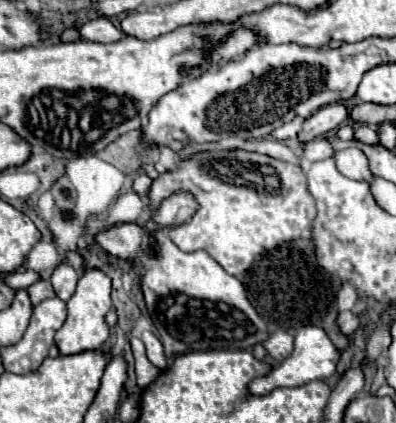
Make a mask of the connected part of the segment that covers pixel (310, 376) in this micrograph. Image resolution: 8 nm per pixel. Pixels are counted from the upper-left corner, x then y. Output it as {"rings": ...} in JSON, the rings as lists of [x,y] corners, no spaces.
{"rings":[[[304,326],[296,334],[294,352],[286,360],[282,360],[280,364],[272,366],[272,370],[268,374],[254,378],[248,384],[248,394],[266,396],[266,394],[270,394],[272,390],[276,390],[280,386],[302,386],[302,384],[308,384],[312,380],[326,380],[328,376],[334,374],[338,360],[340,360],[340,354],[334,348],[334,344],[330,342],[330,338],[326,336],[326,332],[322,328],[316,328],[316,326]]]}

